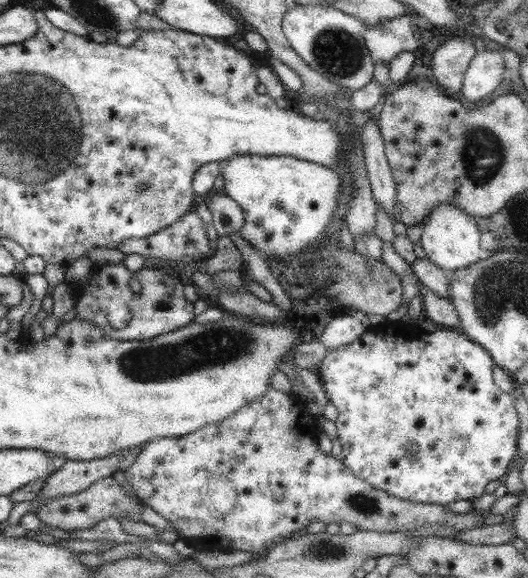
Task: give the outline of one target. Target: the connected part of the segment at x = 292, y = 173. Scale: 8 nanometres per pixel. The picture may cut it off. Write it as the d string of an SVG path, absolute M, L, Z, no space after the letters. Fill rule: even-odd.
M231 156L222 171L223 191L241 206L246 216L246 223L241 227L240 234L253 249L268 261L275 259L287 264L302 263L301 256L309 246L319 245L326 236L323 232L333 212L337 208L339 197L339 176L329 170L326 165L311 161L299 160L289 156Z

